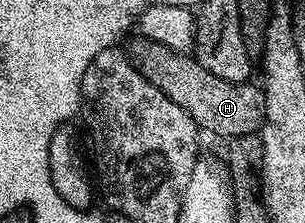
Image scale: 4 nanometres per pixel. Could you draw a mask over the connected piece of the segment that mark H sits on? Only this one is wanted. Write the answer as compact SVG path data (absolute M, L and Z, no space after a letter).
M134 38L134 42L127 46L127 53L137 71L151 80L159 92L175 100L175 104L179 104L179 108L183 108L183 112L187 112L187 116L191 116L193 123L204 133L206 130L209 134L218 134L221 140L228 140L260 131L265 123L265 92L260 85L253 86L252 81L219 80L219 76L207 72L196 57L180 54L163 44L155 44L150 38Z

